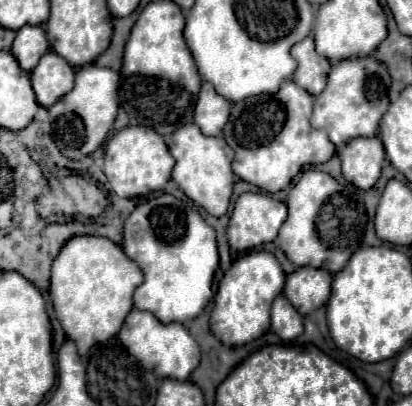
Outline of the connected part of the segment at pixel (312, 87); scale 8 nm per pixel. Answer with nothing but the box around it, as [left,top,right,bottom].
[291,38,331,96]

